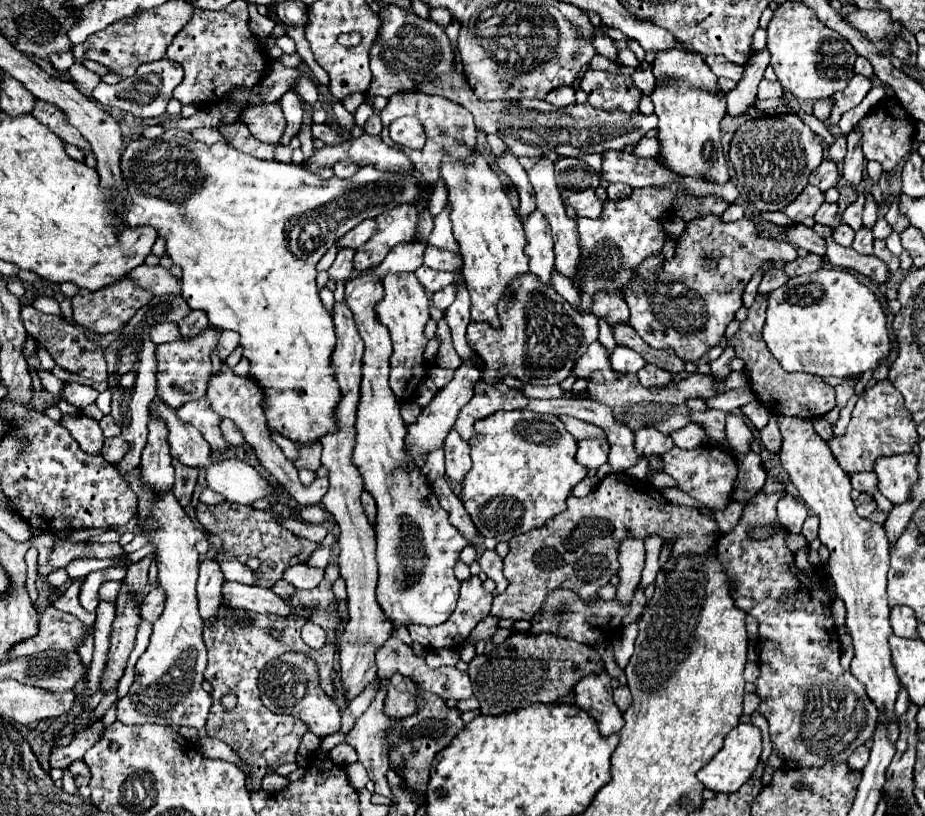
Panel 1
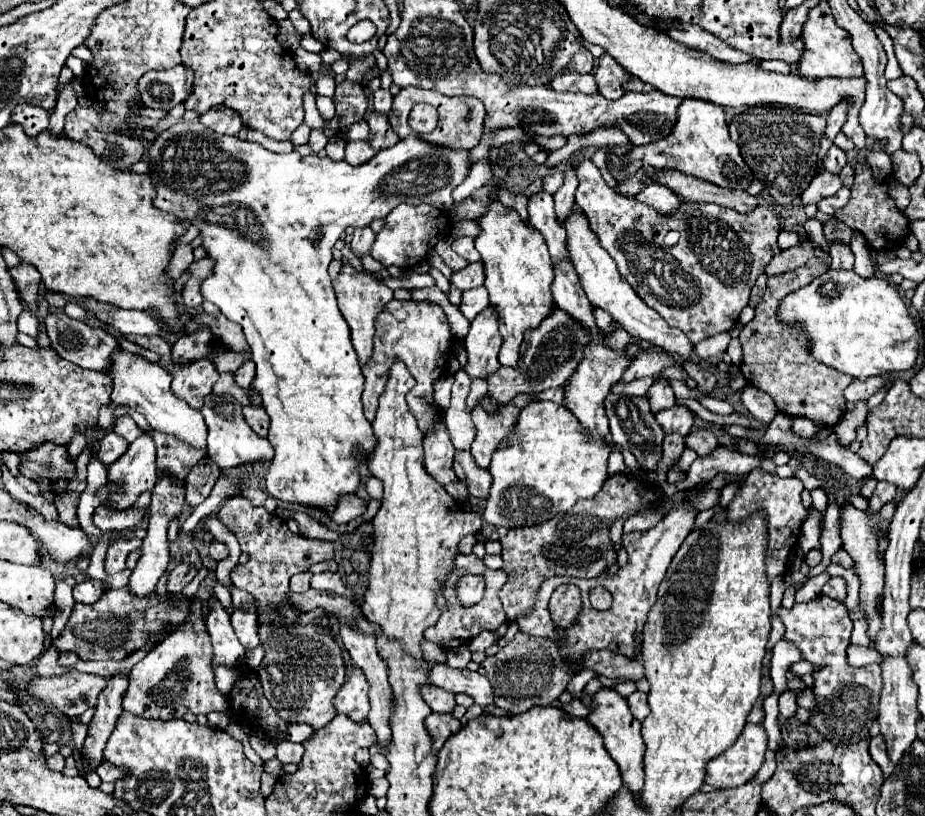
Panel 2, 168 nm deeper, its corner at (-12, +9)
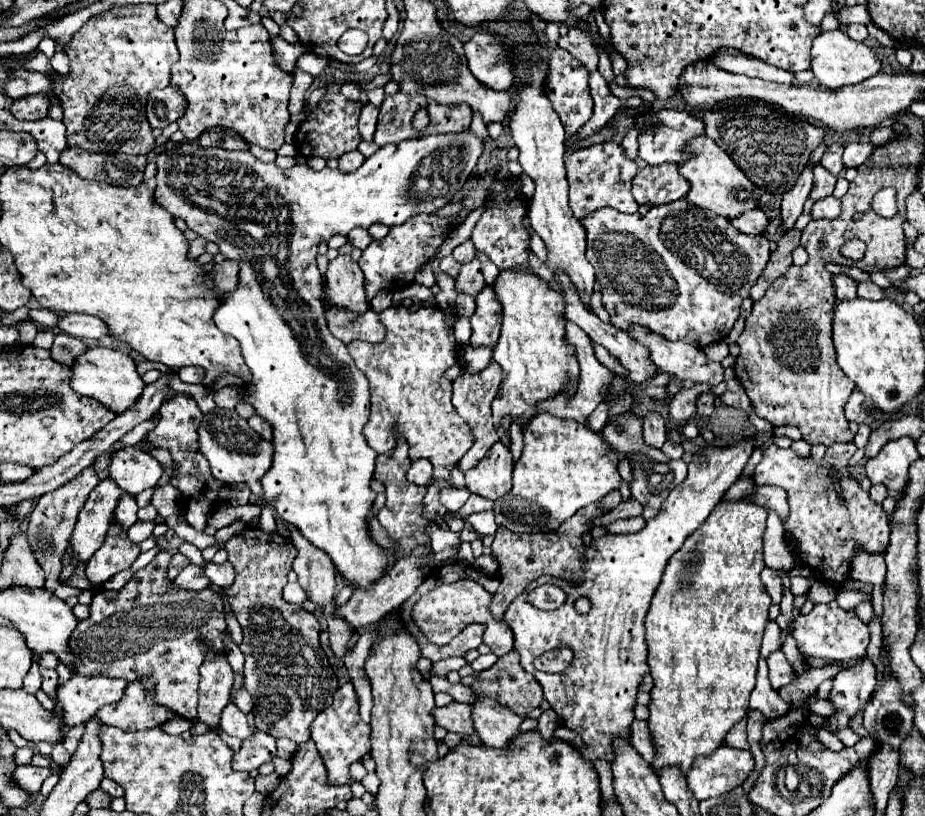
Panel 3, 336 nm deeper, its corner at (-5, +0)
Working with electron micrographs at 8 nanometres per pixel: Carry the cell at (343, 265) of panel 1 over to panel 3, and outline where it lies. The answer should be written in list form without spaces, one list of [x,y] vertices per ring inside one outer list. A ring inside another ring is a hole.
[[[353,229],[353,231],[347,233],[347,241],[353,245],[353,249],[363,251],[363,249],[367,249],[367,245],[369,245],[373,239],[371,239],[371,235],[369,235],[365,229]]]

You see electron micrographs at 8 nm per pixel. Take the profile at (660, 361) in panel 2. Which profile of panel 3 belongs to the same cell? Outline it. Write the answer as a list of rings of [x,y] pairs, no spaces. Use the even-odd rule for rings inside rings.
[[[609,401],[601,403],[601,405],[597,407],[597,411],[593,411],[593,415],[589,417],[587,427],[589,427],[589,429],[593,429],[593,431],[601,431],[601,427],[605,425],[605,421],[607,421],[607,417],[609,417],[609,409],[611,409]]]

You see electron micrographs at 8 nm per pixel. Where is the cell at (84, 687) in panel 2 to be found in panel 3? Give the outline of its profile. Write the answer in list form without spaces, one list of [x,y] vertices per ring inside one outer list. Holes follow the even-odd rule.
[[[71,675],[67,683],[57,687],[57,701],[63,707],[63,725],[71,729],[87,723],[103,705],[119,701],[125,685],[125,679]]]

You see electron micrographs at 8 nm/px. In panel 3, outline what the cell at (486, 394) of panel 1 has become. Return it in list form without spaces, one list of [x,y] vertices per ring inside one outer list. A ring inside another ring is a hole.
[[[495,443],[487,455],[469,471],[465,471],[465,483],[471,493],[495,501],[511,487],[513,455],[505,443]]]

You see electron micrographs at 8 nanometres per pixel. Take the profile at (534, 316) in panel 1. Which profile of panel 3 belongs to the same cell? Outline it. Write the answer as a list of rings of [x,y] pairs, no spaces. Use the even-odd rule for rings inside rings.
[[[492,360],[488,367],[481,371],[479,375],[461,373],[461,375],[453,381],[453,407],[457,409],[459,417],[471,427],[471,433],[473,433],[473,439],[475,439],[475,441],[473,441],[473,447],[471,447],[471,449],[461,457],[461,461],[459,461],[461,471],[467,471],[467,469],[475,467],[477,461],[481,461],[481,459],[485,457],[487,449],[489,449],[495,441],[499,441],[497,427],[499,427],[499,429],[509,429],[511,419],[509,419],[509,417],[503,417],[503,419],[499,421],[499,425],[495,425],[495,423],[493,423],[491,410],[491,403],[493,403],[493,399],[497,397],[499,387],[501,387],[503,380],[502,373],[501,366]]]

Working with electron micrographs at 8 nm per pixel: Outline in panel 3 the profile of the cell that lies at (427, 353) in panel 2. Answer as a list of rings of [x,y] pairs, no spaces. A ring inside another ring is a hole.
[[[391,305],[379,315],[385,325],[385,339],[379,343],[351,341],[347,345],[357,369],[361,369],[371,389],[371,415],[363,427],[367,443],[377,453],[395,447],[393,429],[409,443],[409,457],[427,457],[433,463],[433,479],[447,479],[451,467],[469,451],[473,435],[467,423],[453,411],[451,381],[443,373],[457,363],[457,343],[447,331],[439,307],[421,307],[409,313],[403,305]]]

